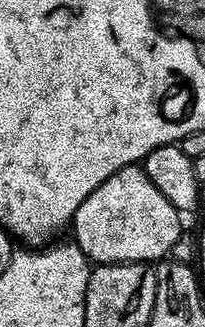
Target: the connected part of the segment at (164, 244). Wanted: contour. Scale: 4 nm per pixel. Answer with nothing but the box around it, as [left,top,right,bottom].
[70,165,182,264]

